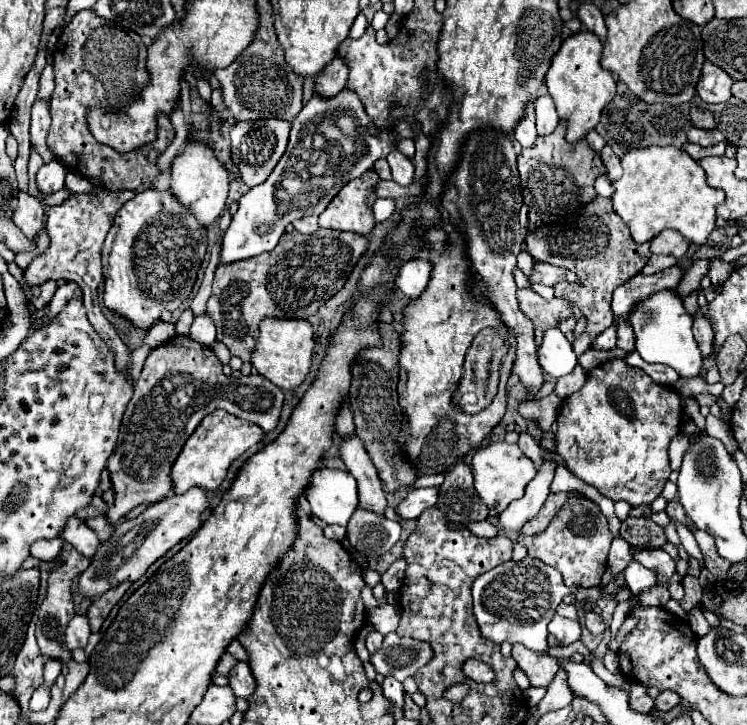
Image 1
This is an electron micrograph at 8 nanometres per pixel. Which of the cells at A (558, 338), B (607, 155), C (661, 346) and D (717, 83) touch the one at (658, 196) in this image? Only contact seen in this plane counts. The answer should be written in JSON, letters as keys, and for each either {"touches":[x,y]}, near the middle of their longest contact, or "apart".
{"A":"apart","B":{"touches":[621,168]},"C":"apart","D":"apart"}

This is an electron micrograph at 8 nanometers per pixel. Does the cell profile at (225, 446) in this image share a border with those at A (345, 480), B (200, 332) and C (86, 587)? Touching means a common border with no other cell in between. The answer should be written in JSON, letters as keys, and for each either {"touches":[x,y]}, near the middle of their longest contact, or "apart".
{"A":"apart","B":"apart","C":{"touches":[189,489]}}

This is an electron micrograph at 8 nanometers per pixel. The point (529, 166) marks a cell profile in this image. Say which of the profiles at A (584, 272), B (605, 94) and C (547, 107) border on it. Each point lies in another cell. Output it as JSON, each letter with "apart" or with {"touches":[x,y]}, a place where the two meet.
{"A":{"touches":[566,219]},"B":{"touches":[565,134]},"C":{"touches":[550,133]}}

